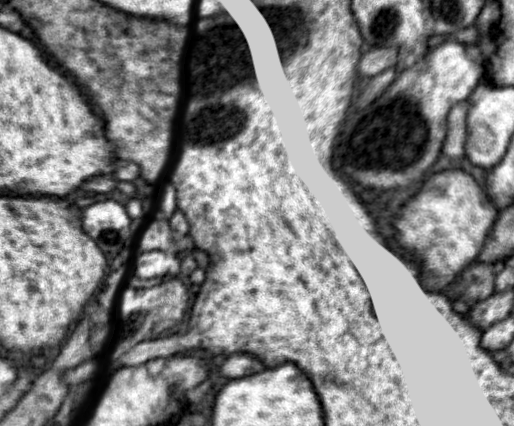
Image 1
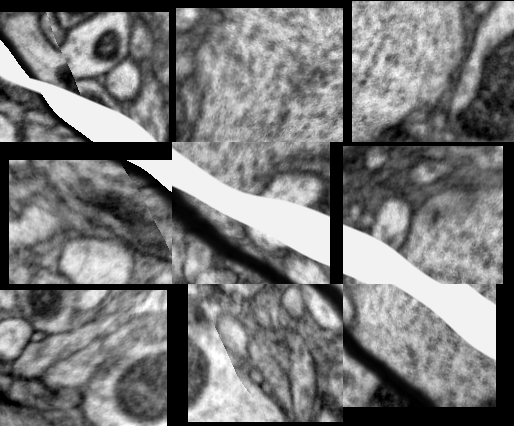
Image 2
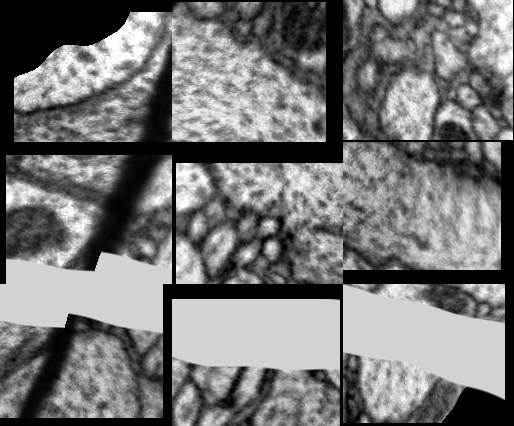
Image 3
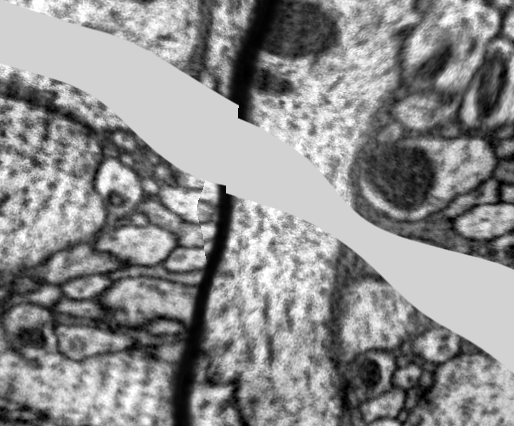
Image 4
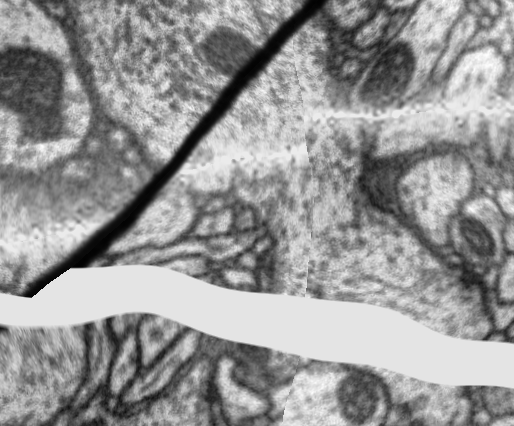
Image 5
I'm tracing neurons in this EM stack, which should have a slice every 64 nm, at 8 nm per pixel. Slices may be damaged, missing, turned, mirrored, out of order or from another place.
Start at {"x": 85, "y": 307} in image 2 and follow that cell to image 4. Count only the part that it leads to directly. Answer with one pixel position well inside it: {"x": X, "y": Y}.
{"x": 383, "y": 315}

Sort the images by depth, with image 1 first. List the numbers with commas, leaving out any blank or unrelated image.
1, 4, 3, 5, 2

